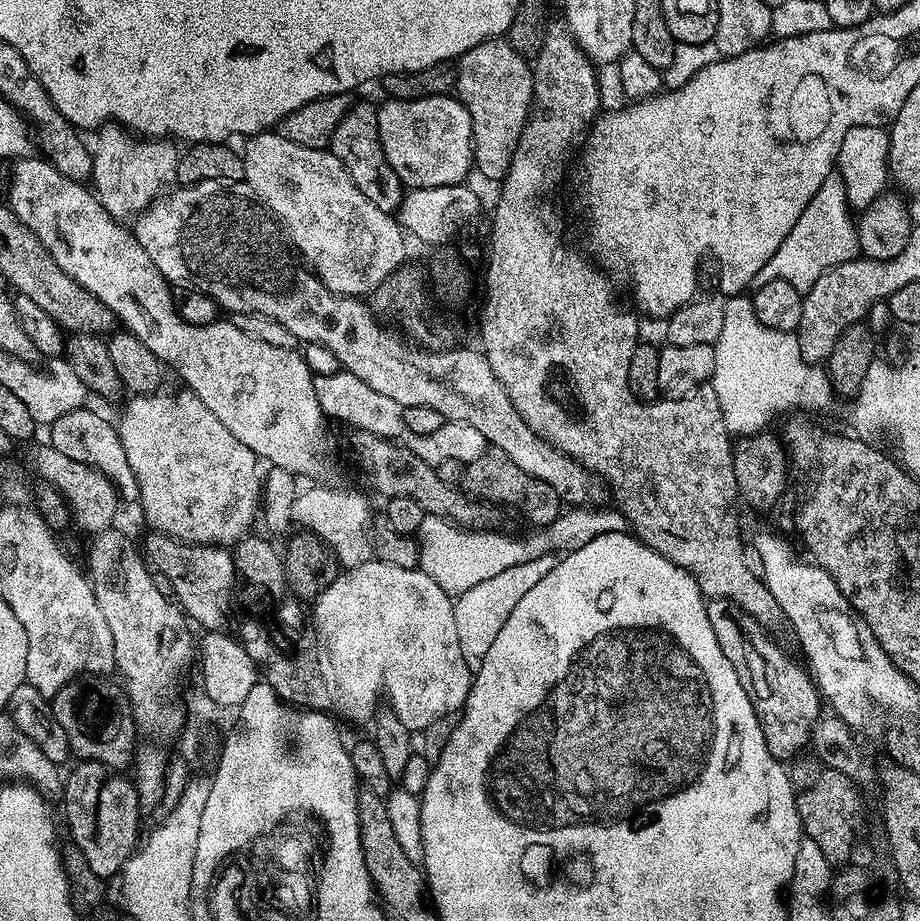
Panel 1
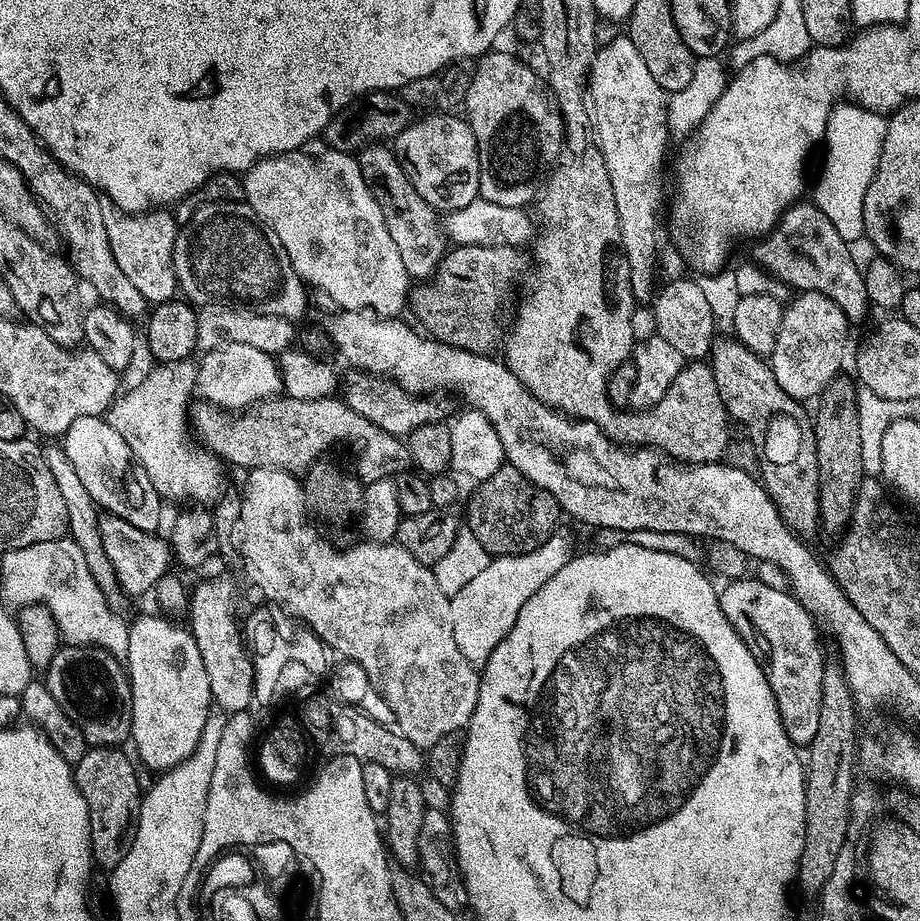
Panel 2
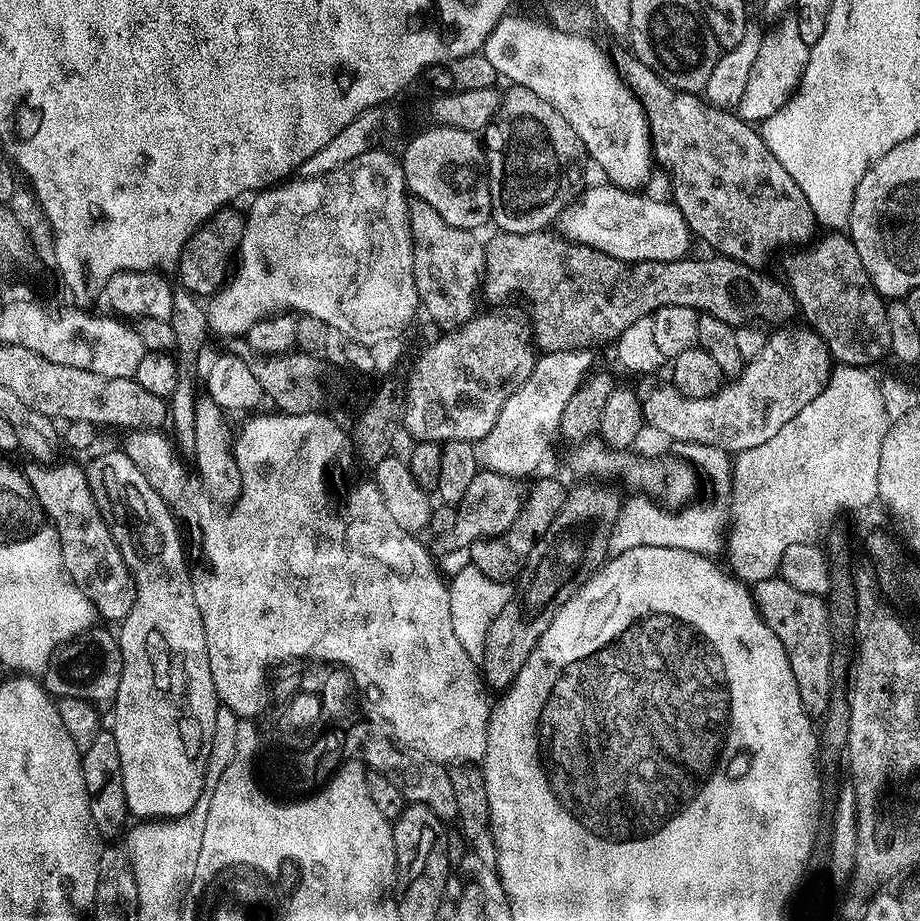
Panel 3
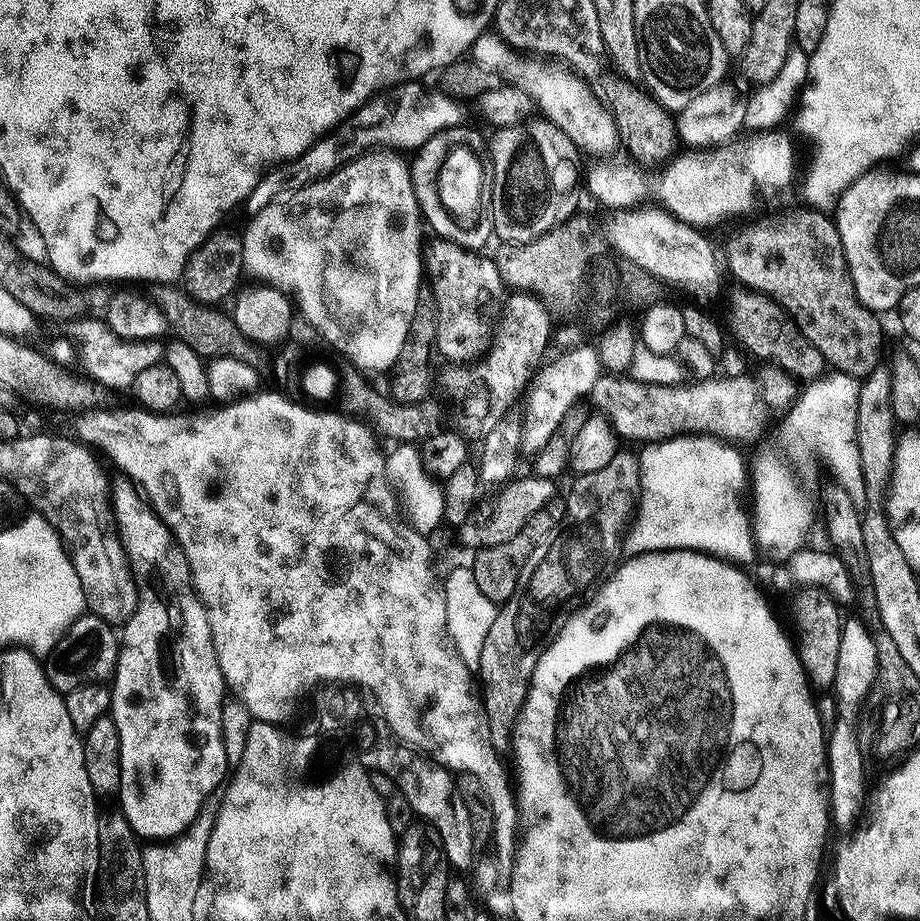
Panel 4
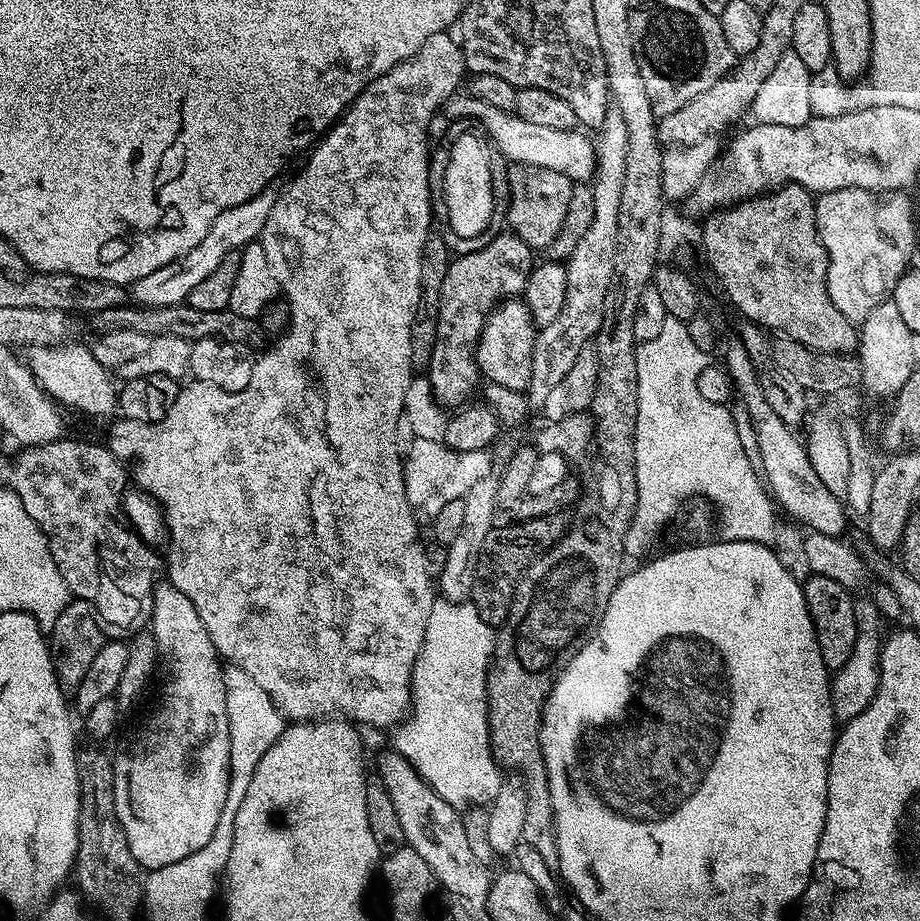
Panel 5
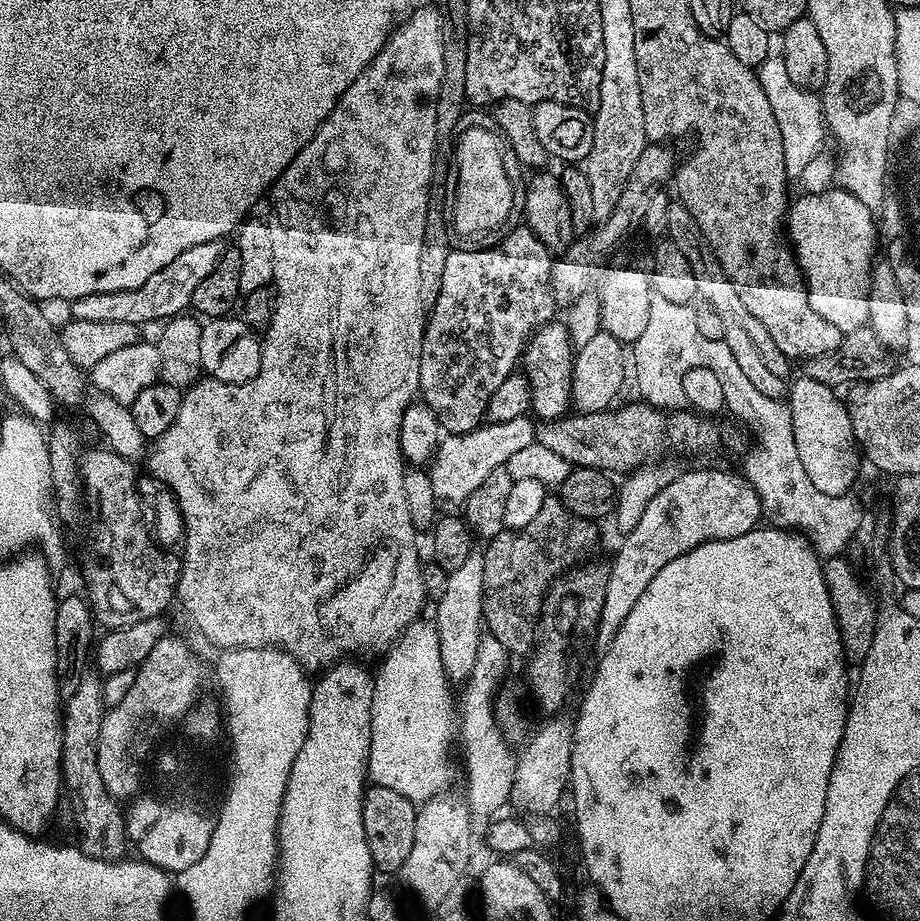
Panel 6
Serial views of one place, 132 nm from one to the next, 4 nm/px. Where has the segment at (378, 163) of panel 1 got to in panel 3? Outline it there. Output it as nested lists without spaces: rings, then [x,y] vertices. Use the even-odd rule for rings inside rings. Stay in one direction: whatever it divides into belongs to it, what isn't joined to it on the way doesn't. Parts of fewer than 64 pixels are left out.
[[[412,198],[407,201],[408,203],[408,234],[412,241],[412,273],[414,274],[414,286],[416,287],[416,292],[452,292],[452,306],[458,302],[458,300],[464,300],[468,298],[468,294],[474,290],[474,287],[479,285],[483,269],[484,269],[484,252],[479,246],[478,240],[476,244],[475,238],[466,230],[467,227],[464,226],[450,226],[450,222],[442,214],[438,214],[438,210],[434,210],[434,206],[426,206],[426,202]]]

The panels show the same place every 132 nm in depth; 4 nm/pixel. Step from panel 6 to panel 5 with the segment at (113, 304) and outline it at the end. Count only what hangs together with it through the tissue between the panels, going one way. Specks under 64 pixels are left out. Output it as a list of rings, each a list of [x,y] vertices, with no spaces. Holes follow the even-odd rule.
[[[272,186],[266,187],[254,194],[254,198],[238,206],[230,206],[230,210],[222,210],[222,214],[214,218],[214,226],[206,230],[206,238],[202,238],[202,242],[198,242],[194,250],[190,250],[182,259],[167,264],[165,268],[154,270],[154,274],[146,274],[146,278],[134,281],[130,285],[131,299],[141,307],[166,307],[185,303],[190,290],[194,290],[194,286],[199,286],[222,263],[222,258],[226,258],[226,254],[240,252],[247,244],[259,241],[260,234],[266,226],[266,218],[278,195],[277,189],[274,189]]]

